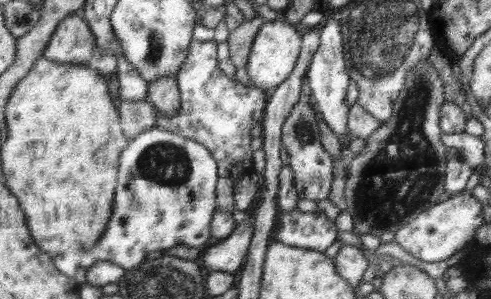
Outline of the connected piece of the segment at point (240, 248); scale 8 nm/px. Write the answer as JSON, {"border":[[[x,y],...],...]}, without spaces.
{"border":[[[243,215],[239,216],[239,222],[231,236],[204,251],[204,255],[202,255],[204,257],[202,259],[203,265],[210,272],[225,271],[232,273],[242,267],[246,253],[248,253],[248,247],[251,247],[252,227],[248,225],[248,222],[252,222],[252,219]]]}

